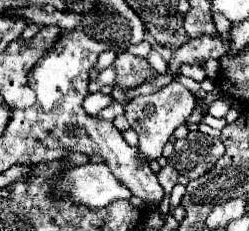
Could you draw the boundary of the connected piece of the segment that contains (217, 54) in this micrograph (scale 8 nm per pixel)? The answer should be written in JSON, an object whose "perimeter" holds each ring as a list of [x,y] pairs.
{"perimeter":[[[204,35],[200,39],[190,39],[188,43],[184,43],[182,47],[178,47],[172,53],[172,57],[168,61],[168,71],[164,75],[156,75],[154,81],[140,85],[138,89],[130,89],[130,93],[124,93],[126,101],[134,99],[136,95],[146,95],[146,93],[154,93],[154,91],[162,89],[166,83],[170,83],[176,77],[180,67],[200,65],[202,61],[208,61],[208,59],[220,59],[226,51],[228,51],[228,43],[220,43],[218,35],[214,35],[214,37]]]}

